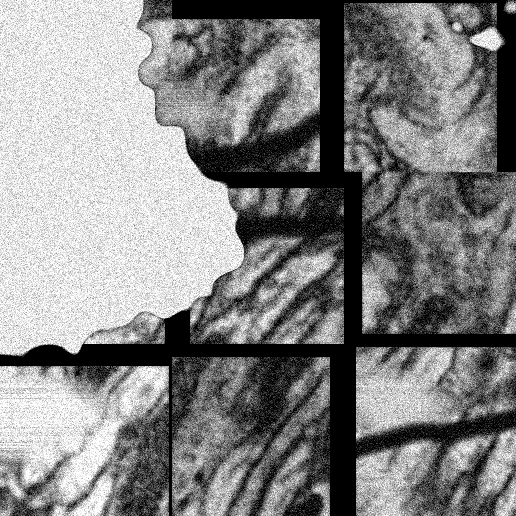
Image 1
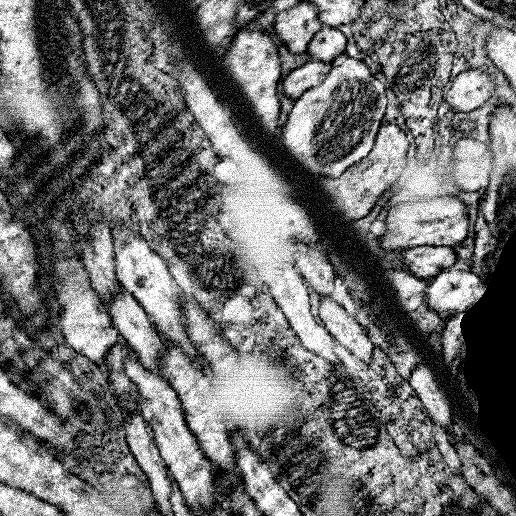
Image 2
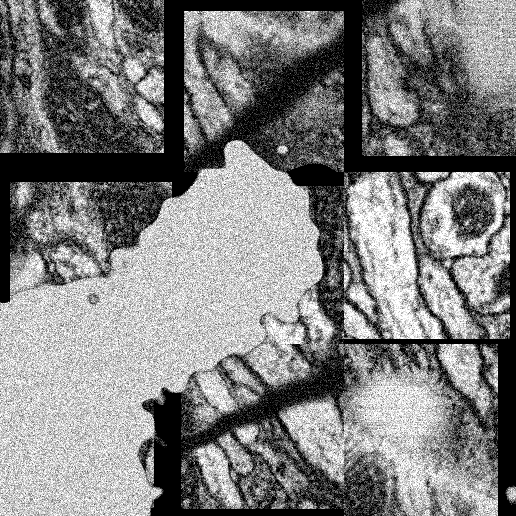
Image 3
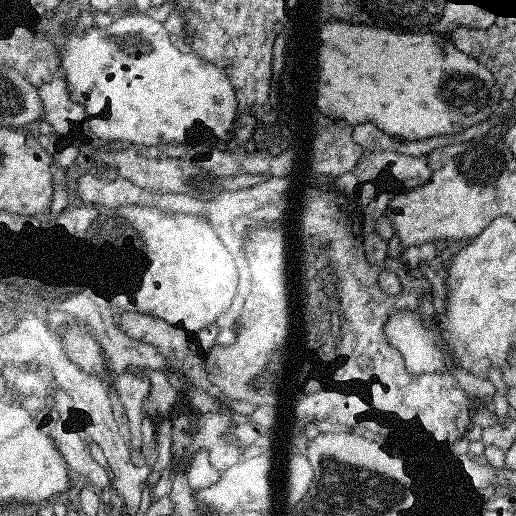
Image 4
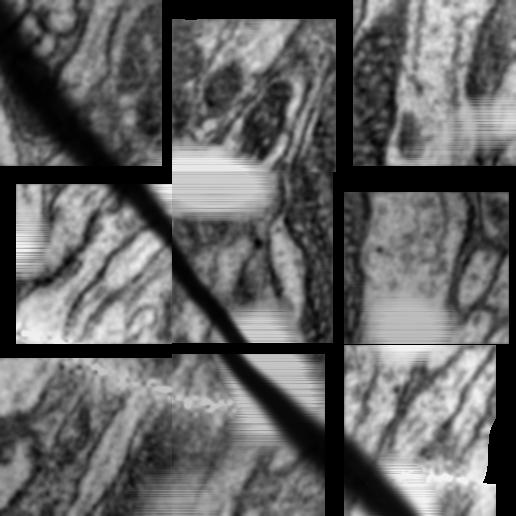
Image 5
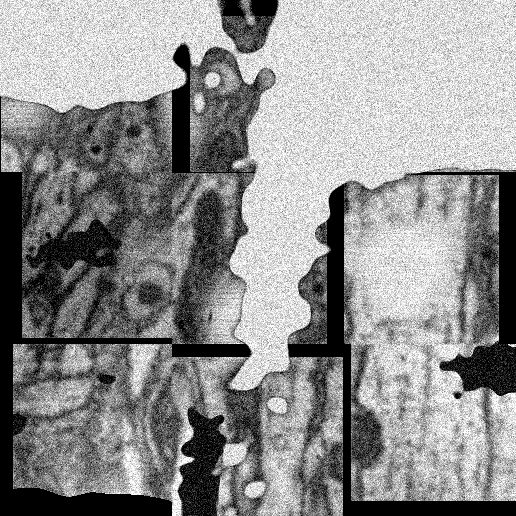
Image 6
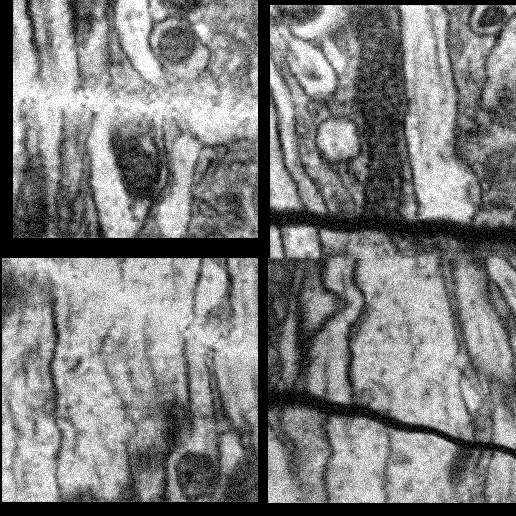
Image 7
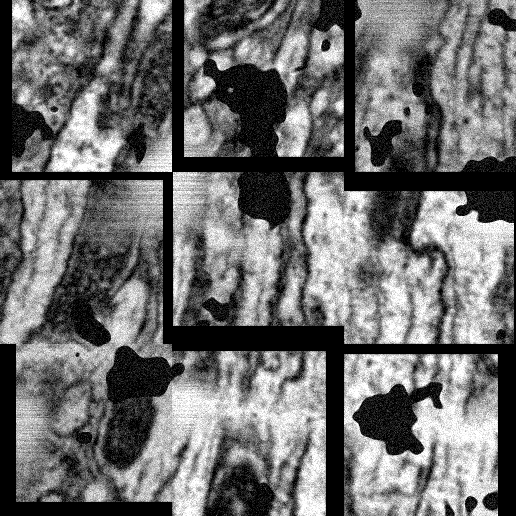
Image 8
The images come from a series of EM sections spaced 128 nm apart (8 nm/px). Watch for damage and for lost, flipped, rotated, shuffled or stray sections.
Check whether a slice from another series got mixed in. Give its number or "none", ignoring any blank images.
4

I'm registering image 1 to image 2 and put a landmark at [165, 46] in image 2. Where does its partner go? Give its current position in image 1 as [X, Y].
[158, 377]

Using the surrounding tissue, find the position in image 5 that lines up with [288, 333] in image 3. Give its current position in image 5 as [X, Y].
[396, 255]

